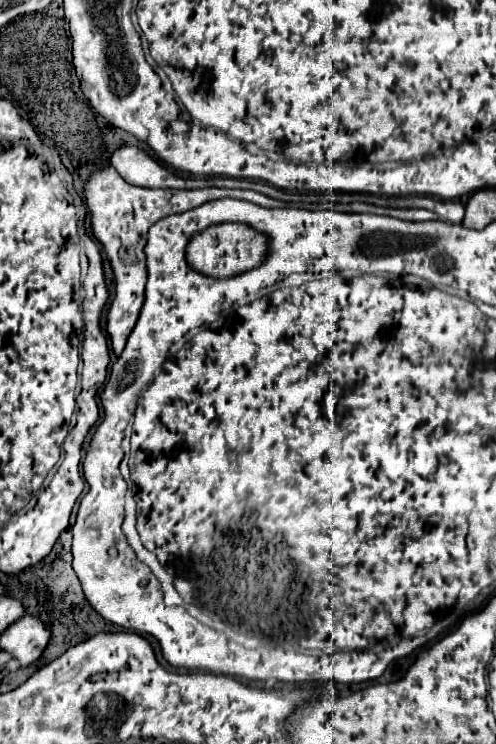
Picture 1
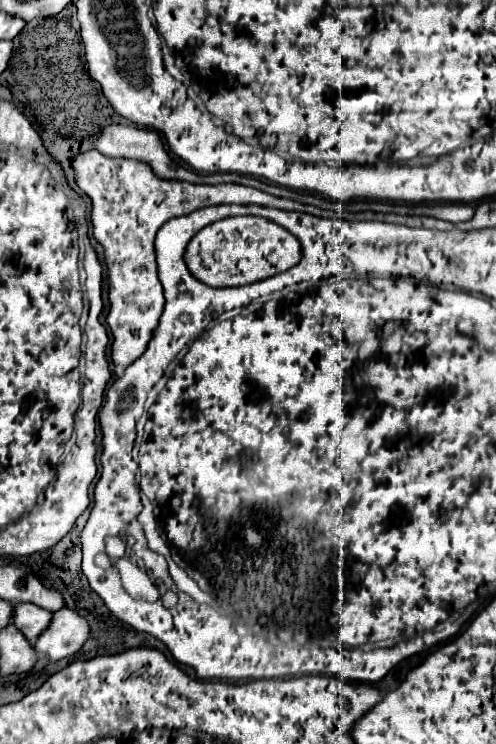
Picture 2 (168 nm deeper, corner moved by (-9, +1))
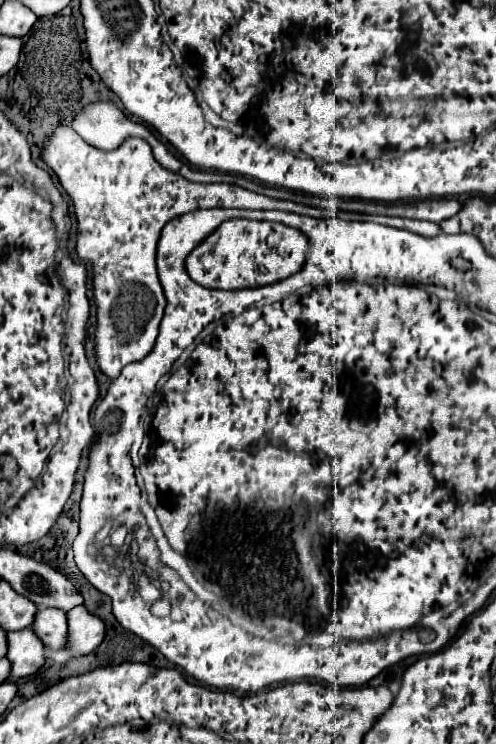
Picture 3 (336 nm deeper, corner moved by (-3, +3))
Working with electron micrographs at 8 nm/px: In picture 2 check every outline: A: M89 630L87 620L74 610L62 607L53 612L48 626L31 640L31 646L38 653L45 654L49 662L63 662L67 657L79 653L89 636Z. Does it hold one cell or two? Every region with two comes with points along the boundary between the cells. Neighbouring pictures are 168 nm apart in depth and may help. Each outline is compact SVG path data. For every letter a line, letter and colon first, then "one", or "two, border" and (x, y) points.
A: one

